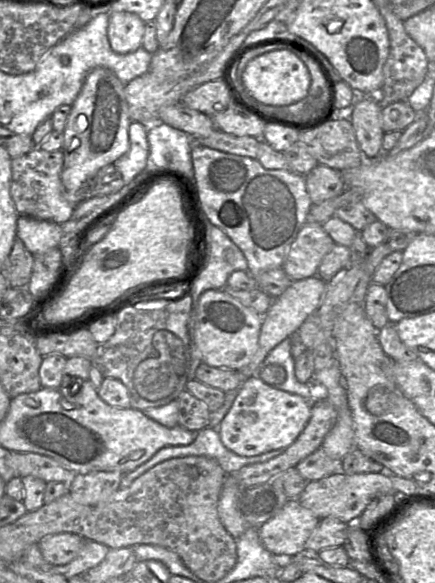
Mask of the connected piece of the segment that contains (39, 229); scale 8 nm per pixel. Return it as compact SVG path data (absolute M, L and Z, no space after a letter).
M22 215L17 219L16 236L33 255L59 247L62 235L61 224Z

